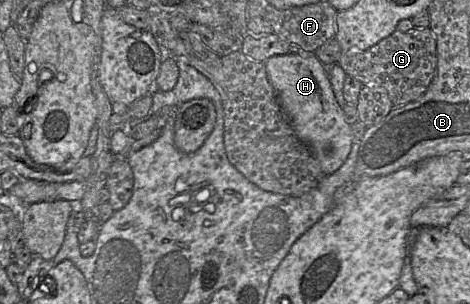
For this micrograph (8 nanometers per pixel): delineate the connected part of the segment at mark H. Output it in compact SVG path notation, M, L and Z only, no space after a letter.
M287 53L268 58L264 66L297 137L312 150L324 175L337 171L354 142L351 125L345 121L343 110L335 99L324 64L315 55L305 58L297 53Z

